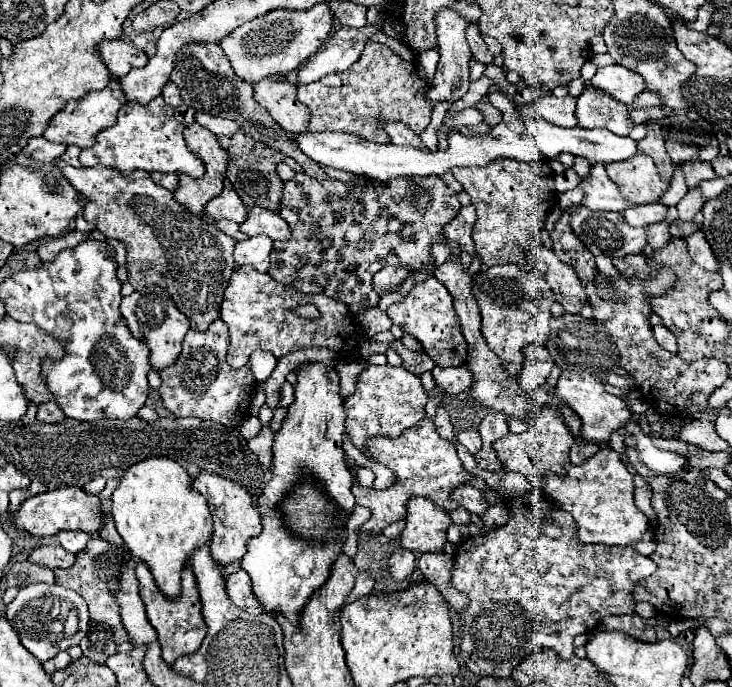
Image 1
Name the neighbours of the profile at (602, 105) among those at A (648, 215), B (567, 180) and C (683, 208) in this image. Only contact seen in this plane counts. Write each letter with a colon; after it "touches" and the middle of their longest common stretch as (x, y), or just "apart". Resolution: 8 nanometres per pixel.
A: apart
B: apart
C: apart

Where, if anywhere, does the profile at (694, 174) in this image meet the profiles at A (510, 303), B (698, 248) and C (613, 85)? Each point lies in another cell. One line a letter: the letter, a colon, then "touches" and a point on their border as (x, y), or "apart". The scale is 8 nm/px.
A: apart
B: apart
C: apart

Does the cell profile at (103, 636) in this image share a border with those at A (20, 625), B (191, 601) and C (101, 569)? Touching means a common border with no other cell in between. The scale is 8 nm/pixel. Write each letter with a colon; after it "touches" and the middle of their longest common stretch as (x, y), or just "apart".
A: touches (86, 632)
B: apart
C: touches (106, 625)

